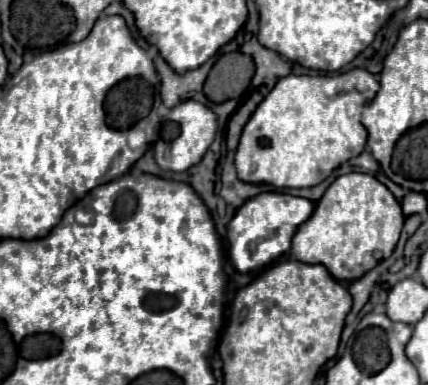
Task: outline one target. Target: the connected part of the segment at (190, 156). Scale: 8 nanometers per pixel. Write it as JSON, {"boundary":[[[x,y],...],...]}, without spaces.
{"boundary":[[[186,100],[178,106],[174,106],[170,110],[170,120],[172,122],[178,122],[180,126],[180,134],[178,138],[174,138],[172,142],[156,142],[154,144],[154,160],[156,164],[162,168],[162,170],[172,170],[172,172],[184,172],[188,170],[190,166],[198,164],[202,160],[202,156],[206,154],[208,146],[212,144],[214,140],[214,134],[216,134],[216,114],[200,104],[200,102],[194,102],[194,100]]]}

